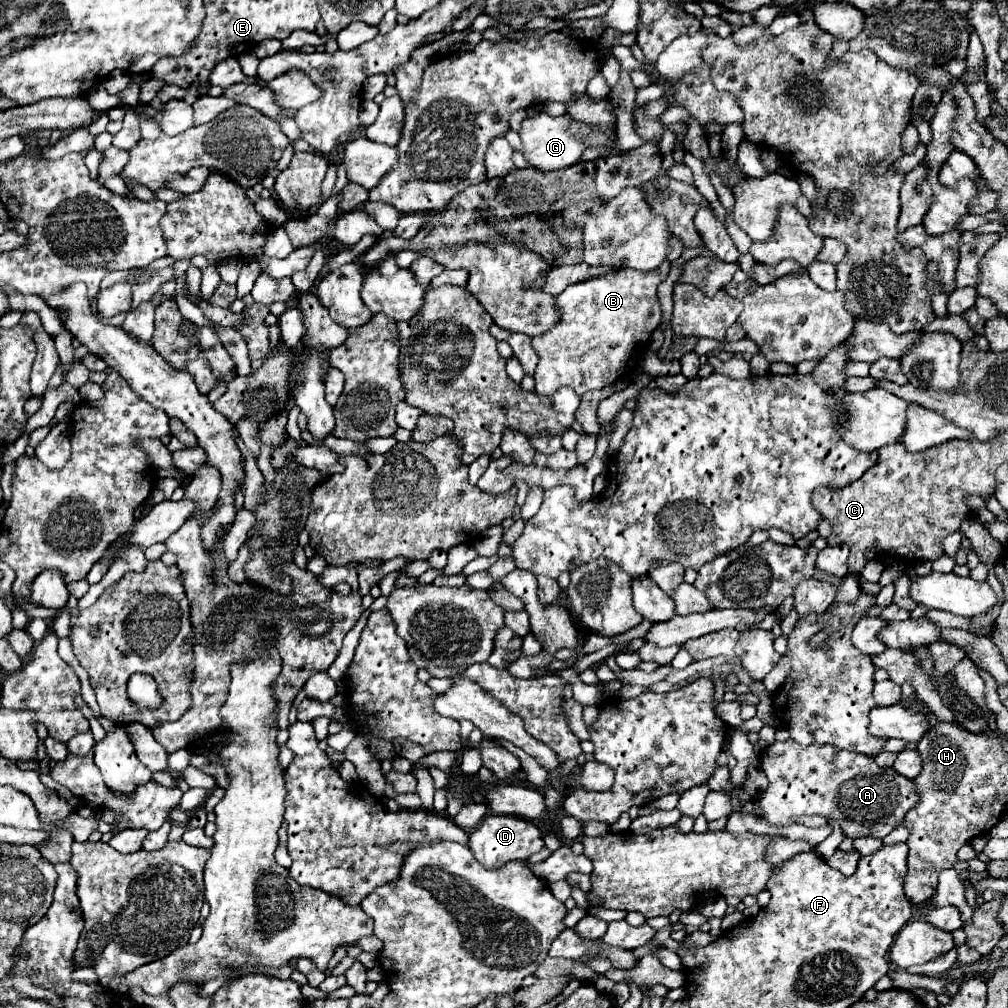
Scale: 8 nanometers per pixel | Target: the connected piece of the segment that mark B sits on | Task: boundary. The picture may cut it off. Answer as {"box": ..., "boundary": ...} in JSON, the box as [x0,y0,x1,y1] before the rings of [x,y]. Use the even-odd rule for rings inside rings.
{"box":[531,262,669,396],"boundary":[[[663,262],[653,272],[613,270],[605,276],[567,286],[555,298],[559,320],[541,336],[531,338],[531,346],[539,356],[535,392],[551,396],[561,386],[569,386],[577,396],[583,396],[631,374],[637,368],[639,346],[645,344],[647,350],[653,330],[661,324],[663,312],[657,286],[667,278],[669,266],[669,262]]]}

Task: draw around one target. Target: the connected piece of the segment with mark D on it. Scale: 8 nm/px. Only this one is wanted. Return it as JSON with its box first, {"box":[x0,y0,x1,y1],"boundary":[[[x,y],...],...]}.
{"box":[469,814,543,868],"boundary":[[[489,814],[473,832],[469,832],[469,848],[485,868],[501,868],[511,860],[527,860],[531,854],[539,852],[543,848],[543,838],[533,822],[525,822],[517,816]]]}

